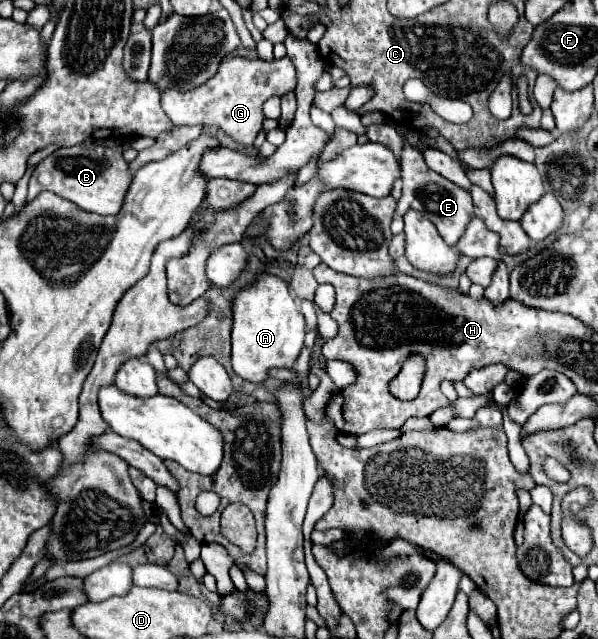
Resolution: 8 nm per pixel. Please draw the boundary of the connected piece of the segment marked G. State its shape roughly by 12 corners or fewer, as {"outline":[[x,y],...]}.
{"outline":[[288,57],[226,59],[190,91],[166,87],[174,125],[218,125],[252,145],[262,105],[296,87]]}

